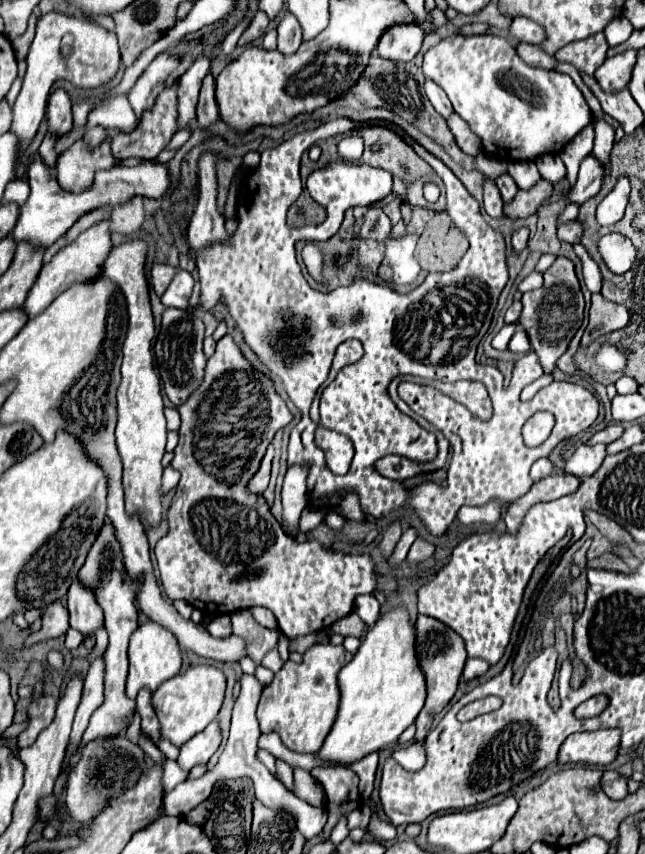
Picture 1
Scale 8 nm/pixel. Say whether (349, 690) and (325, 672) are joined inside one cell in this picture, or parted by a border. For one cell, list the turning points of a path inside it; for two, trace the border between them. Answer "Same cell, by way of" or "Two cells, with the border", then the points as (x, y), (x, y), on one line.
Two cells, with the border (316, 754), (322, 748), (325, 737), (332, 730), (332, 726), (337, 718), (340, 707), (338, 674), (352, 660), (353, 655)

